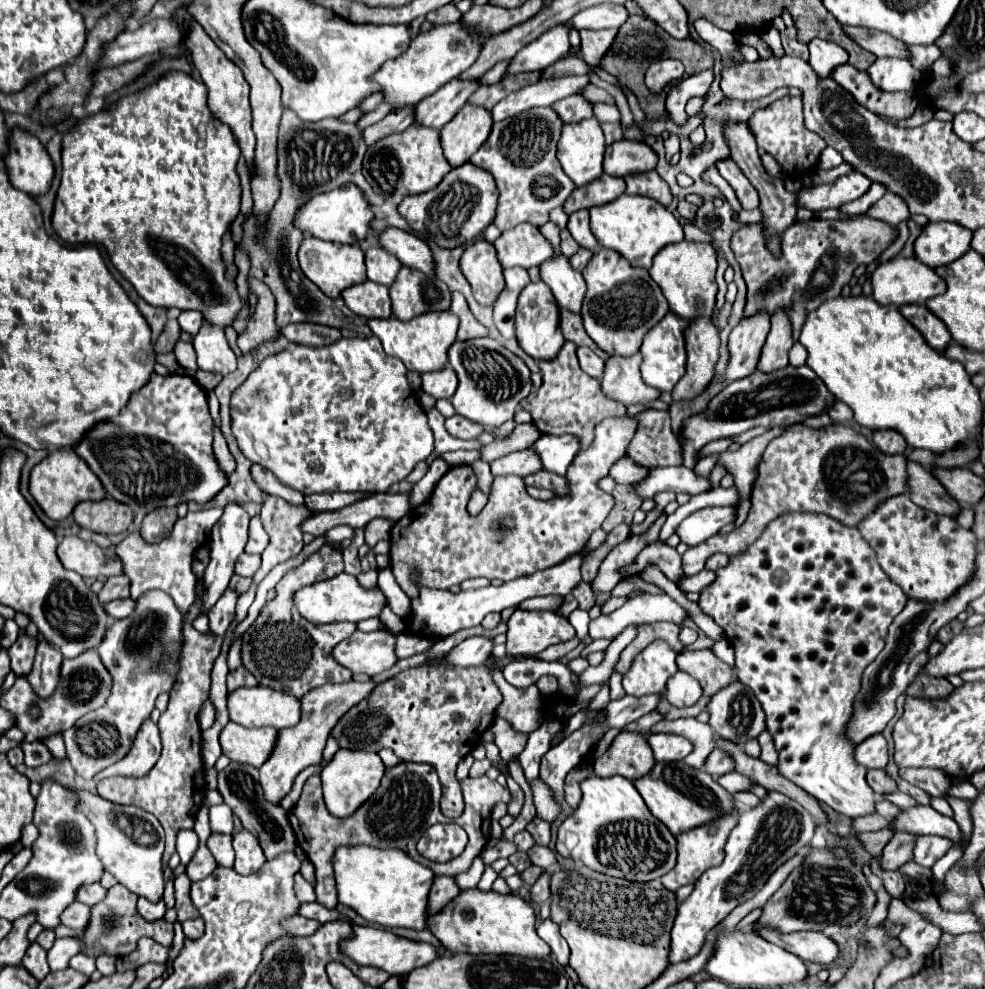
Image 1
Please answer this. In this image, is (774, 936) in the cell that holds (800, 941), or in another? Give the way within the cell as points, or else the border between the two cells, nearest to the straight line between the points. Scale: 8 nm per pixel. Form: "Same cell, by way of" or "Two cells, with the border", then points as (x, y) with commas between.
Same cell, by way of (787, 939)

